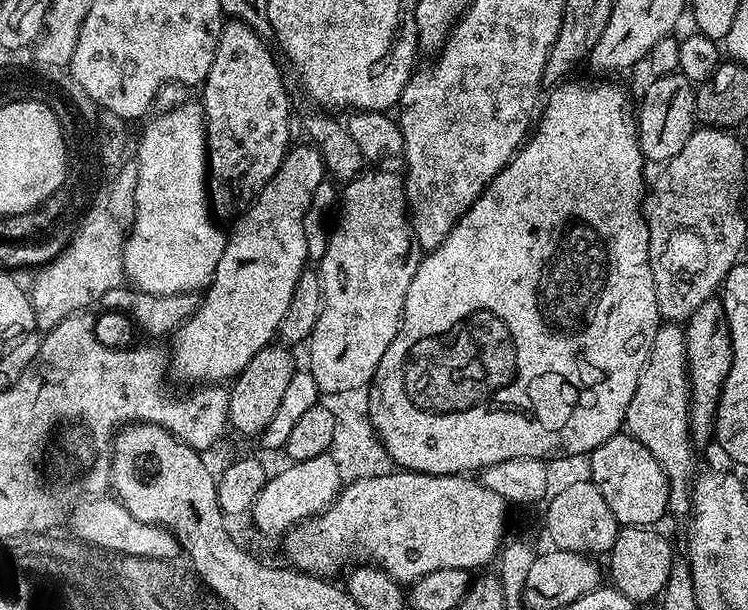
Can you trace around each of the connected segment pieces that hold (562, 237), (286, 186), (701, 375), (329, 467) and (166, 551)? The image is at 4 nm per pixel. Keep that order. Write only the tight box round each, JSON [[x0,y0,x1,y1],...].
[[370,82,662,476],[170,142,326,386],[684,298,732,446],[250,454,342,537],[74,498,182,559]]

